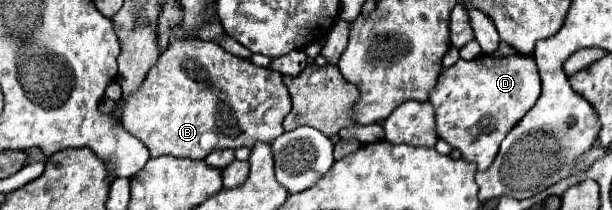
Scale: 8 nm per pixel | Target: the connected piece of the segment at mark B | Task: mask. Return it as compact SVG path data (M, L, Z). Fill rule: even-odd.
M175 39L169 43L167 51L161 53L159 61L149 69L145 81L137 87L133 95L129 95L125 101L104 98L99 109L105 114L119 111L123 127L147 145L151 157L173 155L187 159L205 159L210 153L209 147L251 149L257 141L273 143L283 133L283 119L291 111L291 97L287 87L283 85L281 73L257 67L249 59L235 57L213 41ZM209 135L217 137L217 141L211 142L212 146L209 146Z

